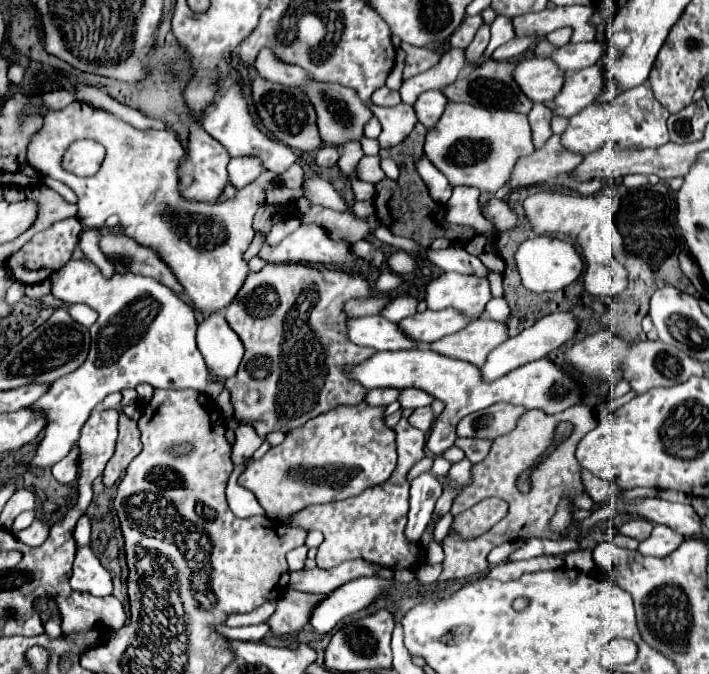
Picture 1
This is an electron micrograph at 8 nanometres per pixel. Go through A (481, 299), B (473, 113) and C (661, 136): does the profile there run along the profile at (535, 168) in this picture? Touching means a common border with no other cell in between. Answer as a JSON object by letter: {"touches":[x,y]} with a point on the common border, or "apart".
{"A":"apart","B":{"touches":[516,162]},"C":{"touches":[567,149]}}

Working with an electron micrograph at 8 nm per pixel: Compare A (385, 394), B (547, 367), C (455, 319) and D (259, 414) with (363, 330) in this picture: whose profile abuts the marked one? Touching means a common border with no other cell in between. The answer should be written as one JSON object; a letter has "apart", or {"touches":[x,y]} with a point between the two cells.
{"A":"apart","B":{"touches":[398,349]},"C":{"touches":[407,335]},"D":{"touches":[355,343]}}

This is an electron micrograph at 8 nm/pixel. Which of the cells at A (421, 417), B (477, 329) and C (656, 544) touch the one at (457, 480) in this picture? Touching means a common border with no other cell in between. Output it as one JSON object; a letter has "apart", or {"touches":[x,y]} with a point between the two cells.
{"A":"apart","B":"apart","C":"apart"}

